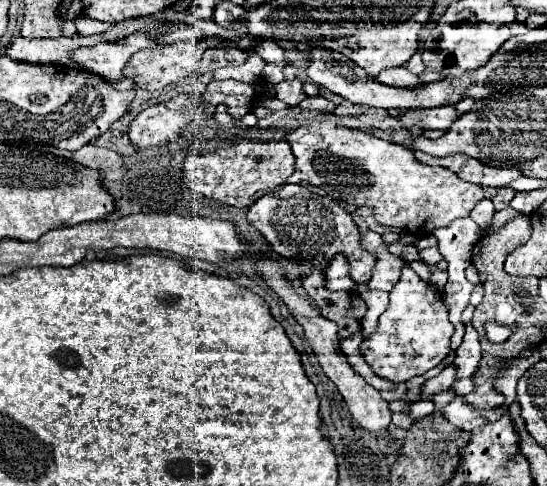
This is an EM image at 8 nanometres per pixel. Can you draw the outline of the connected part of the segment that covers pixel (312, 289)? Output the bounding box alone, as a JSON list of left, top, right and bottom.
[304,269,366,339]

